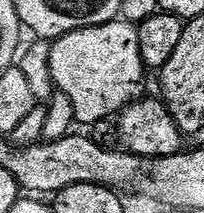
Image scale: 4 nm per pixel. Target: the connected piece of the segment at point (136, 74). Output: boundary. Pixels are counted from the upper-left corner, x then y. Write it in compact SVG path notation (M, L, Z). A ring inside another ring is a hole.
M116 20L54 39L49 52L49 68L53 72L56 91L69 96L79 126L114 119L145 94L139 27L133 22Z

